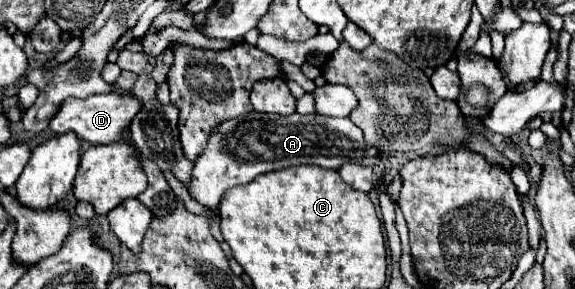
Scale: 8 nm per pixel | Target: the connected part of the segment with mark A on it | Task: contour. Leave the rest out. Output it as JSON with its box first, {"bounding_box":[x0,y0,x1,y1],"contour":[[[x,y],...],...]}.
{"bounding_box":[187,113,383,209],"contour":[[[257,113],[241,119],[229,119],[211,135],[207,149],[199,155],[193,167],[193,179],[187,187],[189,195],[209,209],[217,209],[223,193],[235,185],[253,181],[257,175],[281,171],[295,165],[319,165],[325,169],[339,169],[343,163],[359,163],[375,167],[383,159],[381,151],[367,147],[363,131],[351,119],[331,119],[329,115],[271,115]]]}

